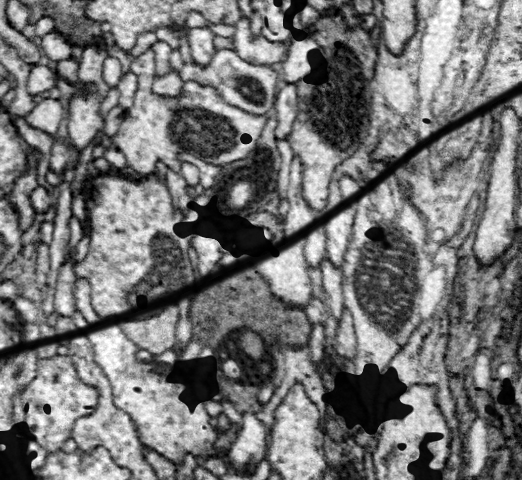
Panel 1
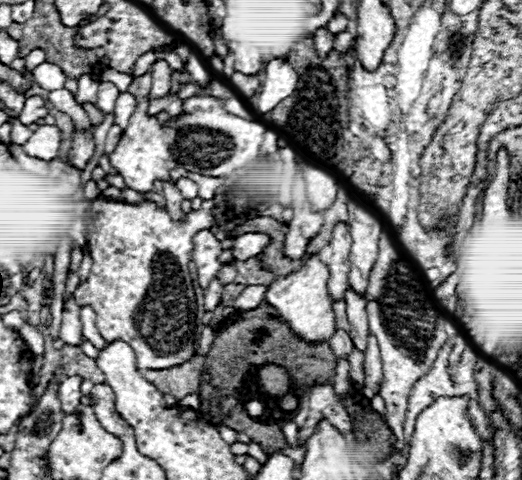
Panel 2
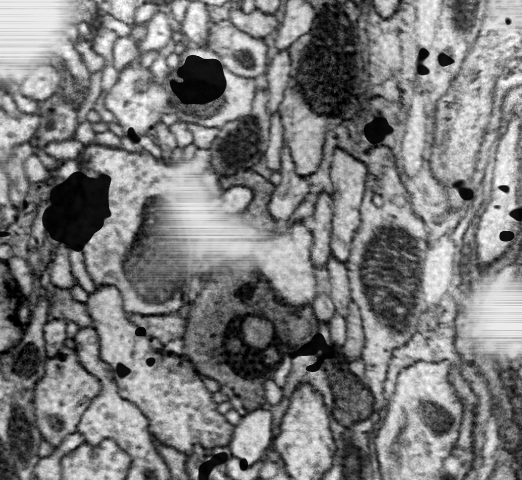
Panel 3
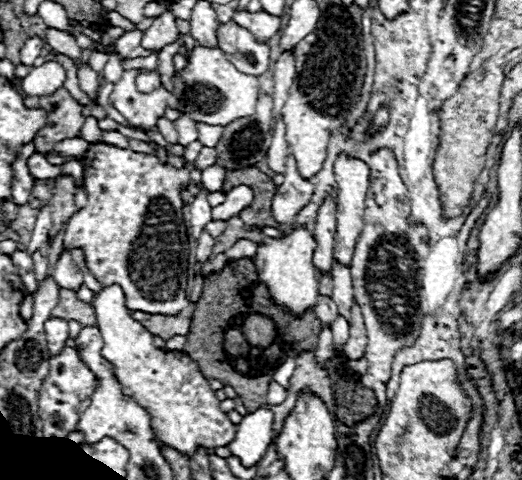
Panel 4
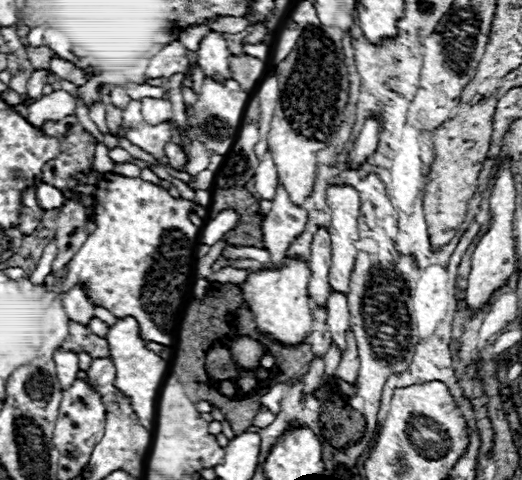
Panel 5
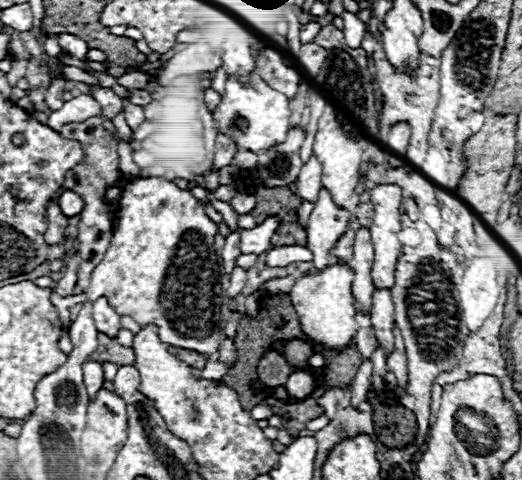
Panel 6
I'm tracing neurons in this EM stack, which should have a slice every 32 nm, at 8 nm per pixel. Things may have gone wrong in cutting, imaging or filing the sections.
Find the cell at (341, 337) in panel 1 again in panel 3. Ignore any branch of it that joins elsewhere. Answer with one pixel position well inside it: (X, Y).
(355, 339)

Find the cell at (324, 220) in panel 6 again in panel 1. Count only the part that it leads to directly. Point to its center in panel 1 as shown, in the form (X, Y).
(300, 218)

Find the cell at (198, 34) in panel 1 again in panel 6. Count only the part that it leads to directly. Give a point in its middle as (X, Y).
(238, 51)

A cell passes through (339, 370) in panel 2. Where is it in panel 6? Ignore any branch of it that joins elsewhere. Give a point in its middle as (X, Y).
(363, 381)

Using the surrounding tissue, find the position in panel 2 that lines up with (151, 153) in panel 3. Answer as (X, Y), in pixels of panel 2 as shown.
(157, 208)

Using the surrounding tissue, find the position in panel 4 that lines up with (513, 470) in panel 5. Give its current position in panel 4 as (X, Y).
(520, 446)

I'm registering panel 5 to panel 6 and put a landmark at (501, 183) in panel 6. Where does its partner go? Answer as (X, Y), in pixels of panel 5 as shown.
(475, 176)

